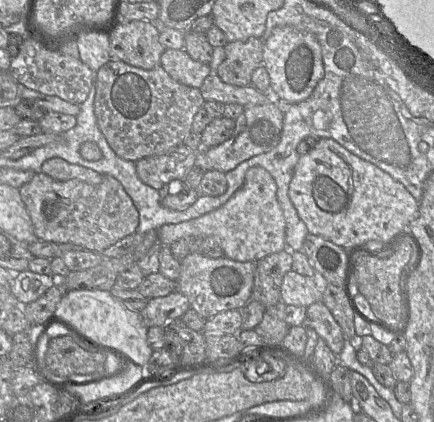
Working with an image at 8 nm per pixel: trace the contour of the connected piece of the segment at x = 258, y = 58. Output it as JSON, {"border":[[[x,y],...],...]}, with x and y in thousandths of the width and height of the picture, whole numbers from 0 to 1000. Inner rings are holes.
{"border":[[[599,90],[525,100],[518,140],[505,154],[500,180],[521,199],[565,206],[578,201],[583,168],[606,149],[606,104]]]}

